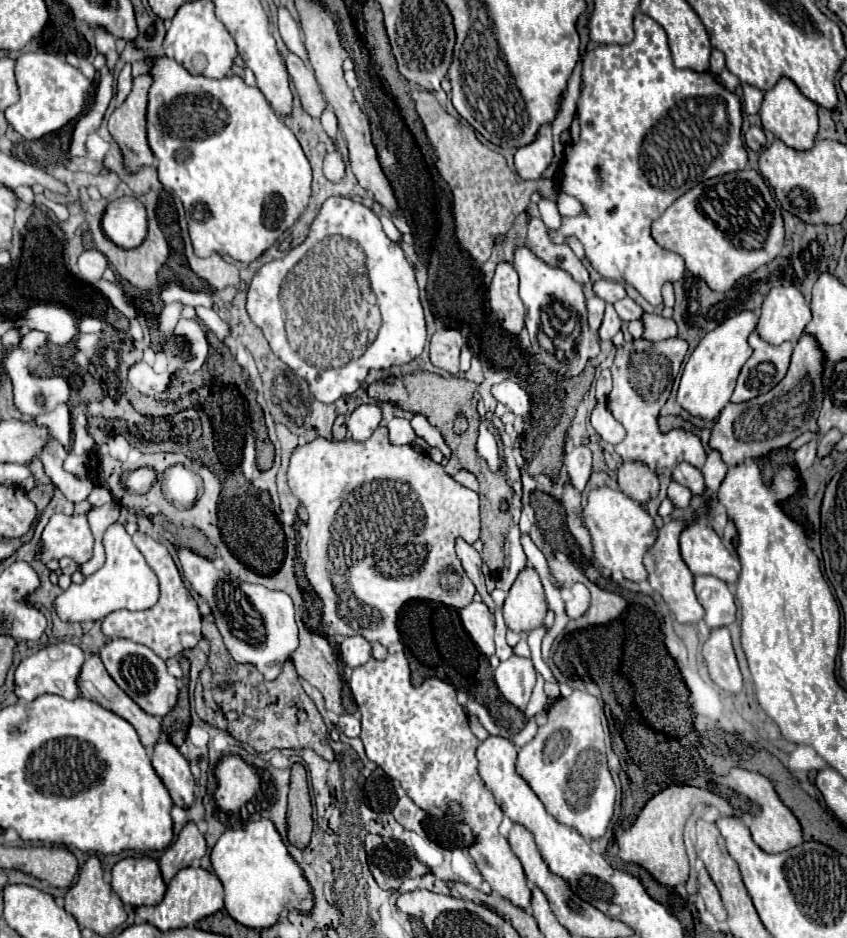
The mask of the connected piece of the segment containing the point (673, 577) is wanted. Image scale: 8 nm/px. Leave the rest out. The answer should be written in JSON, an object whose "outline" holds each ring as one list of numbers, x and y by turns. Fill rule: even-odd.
{"outline":[[670,520,666,522,660,530,658,530,658,536,656,536,656,542,654,546,646,552,644,556,644,568,648,570,650,574,650,584,656,592,660,592,660,596,664,598,666,606,672,610,672,614,676,616,678,622,682,624,696,624,704,618,704,608,700,606,696,594,694,594,694,576,692,572,688,570,686,562,682,560,680,556,680,546,678,546,678,538,680,538,680,532,688,526,688,520]]}

